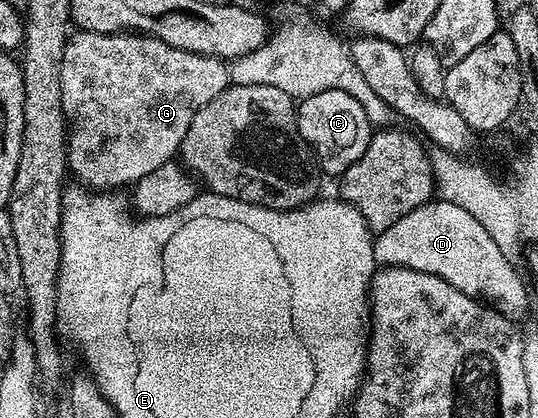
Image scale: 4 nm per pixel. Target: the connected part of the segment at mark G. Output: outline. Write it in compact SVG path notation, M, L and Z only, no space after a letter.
M77 29L62 52L62 108L66 126L66 166L77 183L96 192L131 187L154 168L173 161L198 108L206 108L230 84L230 70L221 59L170 48L149 34L92 34Z

